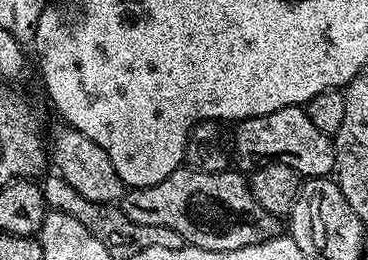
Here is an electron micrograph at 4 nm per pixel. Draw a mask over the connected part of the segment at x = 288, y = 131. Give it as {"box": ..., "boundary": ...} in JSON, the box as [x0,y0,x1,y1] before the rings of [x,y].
{"box":[232,105,334,178],"boundary":[[[293,105],[268,115],[256,115],[237,122],[232,129],[232,161],[239,170],[253,171],[260,165],[284,163],[303,178],[330,177],[334,171],[334,142],[331,134],[318,130],[305,108]]]}

